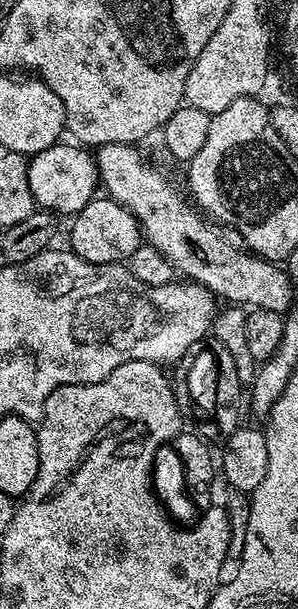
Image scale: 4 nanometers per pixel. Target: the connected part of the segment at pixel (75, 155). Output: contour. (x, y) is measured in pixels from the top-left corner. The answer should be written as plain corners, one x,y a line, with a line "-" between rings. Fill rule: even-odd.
58,141
30,158
28,181
40,208
71,217
79,214
85,205
96,198
100,182
94,154
84,146
65,142
67,141

